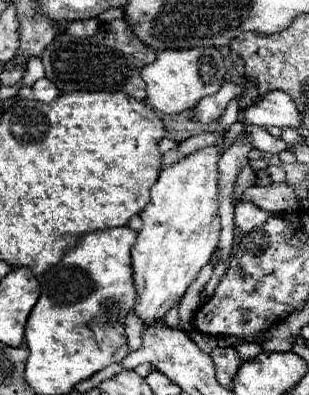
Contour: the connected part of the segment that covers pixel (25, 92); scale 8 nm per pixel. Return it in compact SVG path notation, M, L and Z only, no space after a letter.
M40 78L38 82L34 82L32 86L20 86L16 98L20 100L40 100L40 102L52 102L58 96L58 88L56 84L50 84L50 80Z

